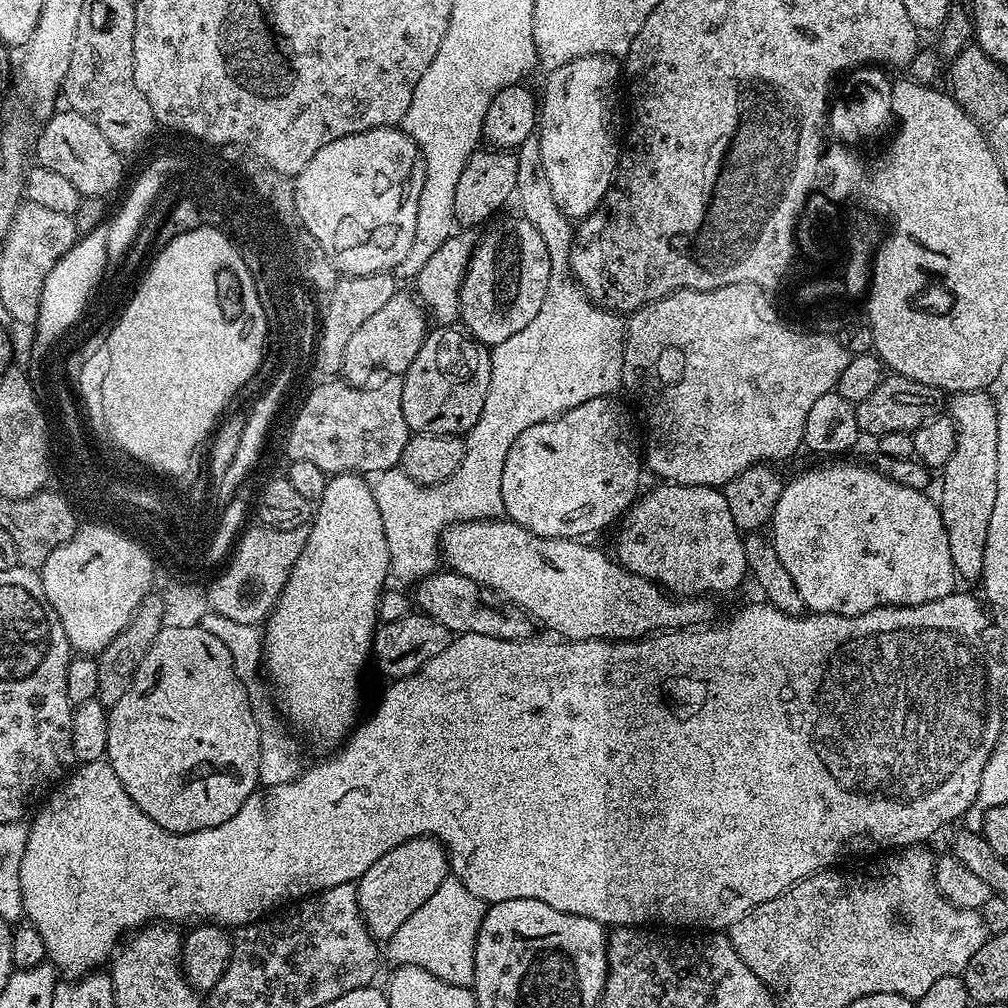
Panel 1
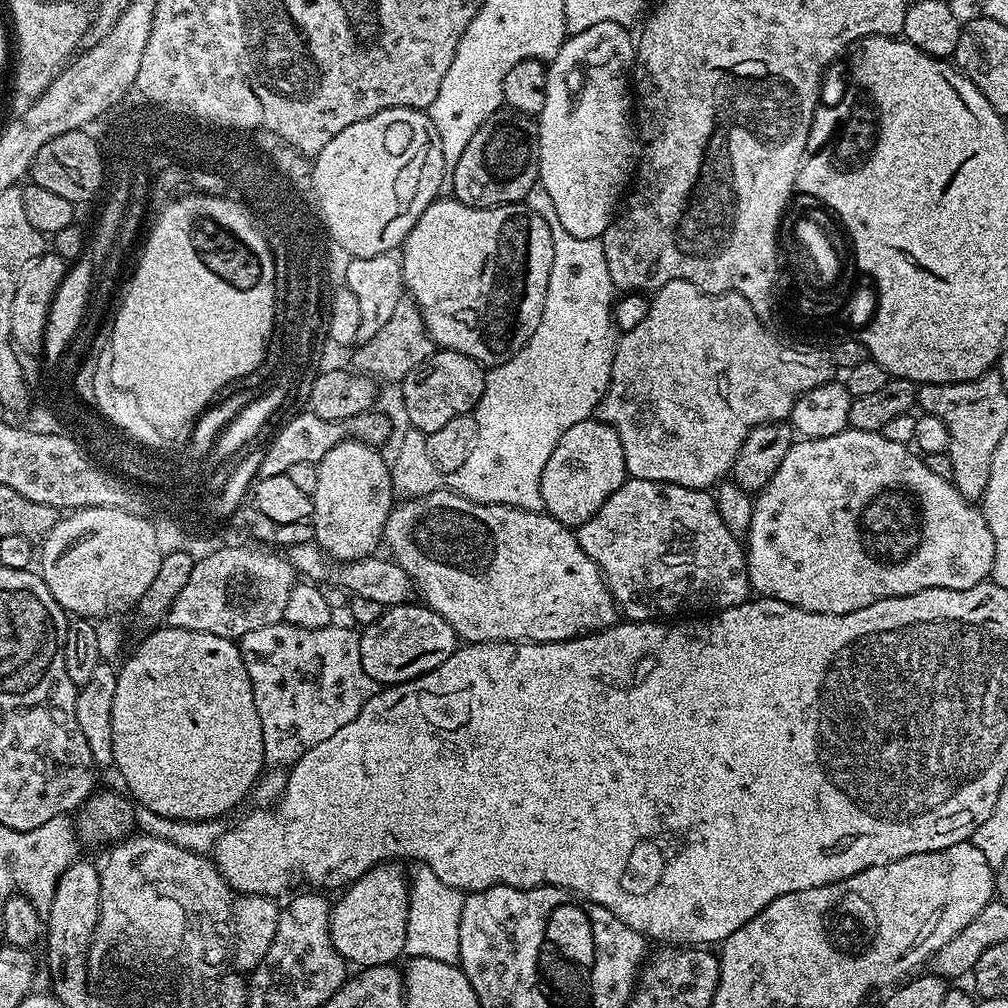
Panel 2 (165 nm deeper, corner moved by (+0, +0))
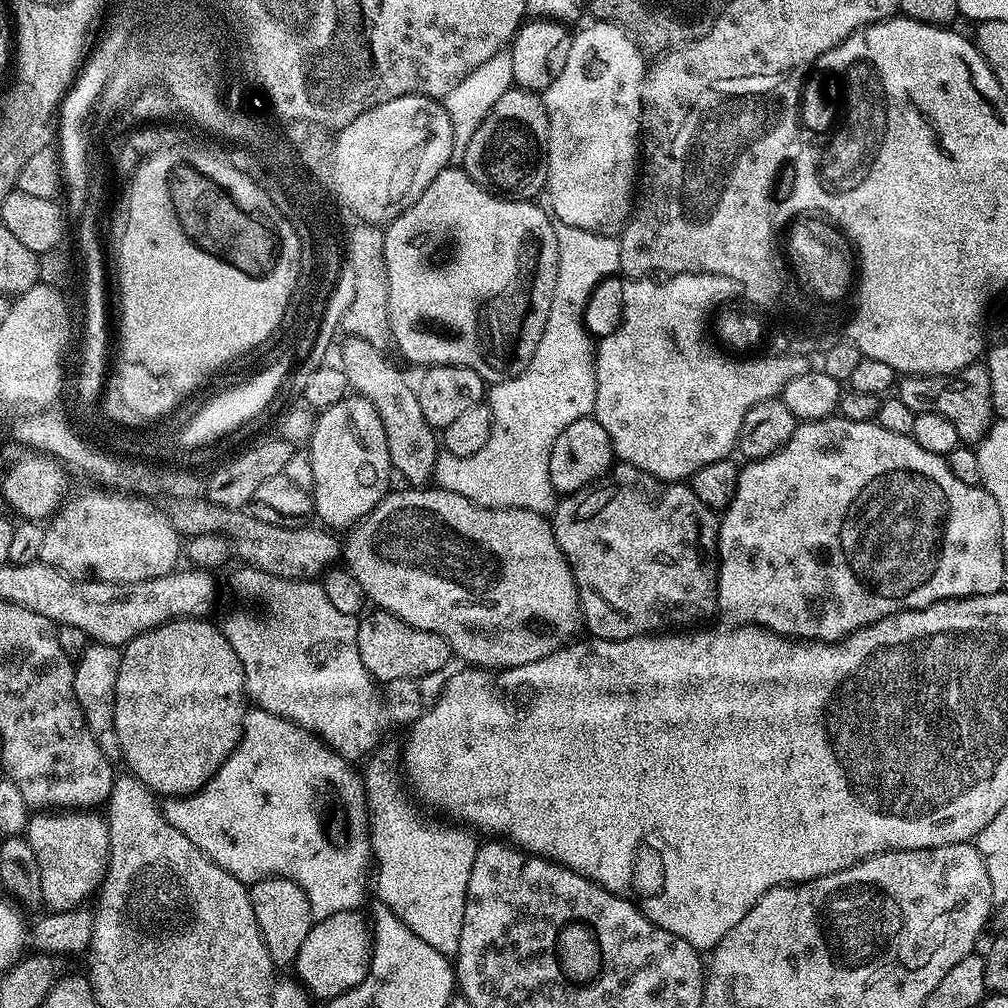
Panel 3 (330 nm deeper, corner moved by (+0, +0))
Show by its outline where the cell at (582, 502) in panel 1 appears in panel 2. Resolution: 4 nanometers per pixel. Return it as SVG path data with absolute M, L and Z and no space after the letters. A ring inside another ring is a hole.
M589 418L570 426L558 438L540 479L544 512L558 522L579 526L600 509L602 502L629 479L622 442L616 431L599 418Z

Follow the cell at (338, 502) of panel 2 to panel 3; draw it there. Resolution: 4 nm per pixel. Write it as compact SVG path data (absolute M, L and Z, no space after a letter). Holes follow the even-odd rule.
M348 394L316 417L310 451L314 462L312 503L319 523L332 530L351 529L369 516L388 495L388 479L394 476L386 446L386 430L378 410L365 396Z

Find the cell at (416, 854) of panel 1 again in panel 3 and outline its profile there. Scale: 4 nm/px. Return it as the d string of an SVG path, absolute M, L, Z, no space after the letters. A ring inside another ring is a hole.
M360 910L339 912L325 920L315 921L310 934L306 934L294 970L302 976L301 983L317 1001L330 1001L366 978L368 967L372 965L374 932L371 927L368 929L369 917L362 913Z

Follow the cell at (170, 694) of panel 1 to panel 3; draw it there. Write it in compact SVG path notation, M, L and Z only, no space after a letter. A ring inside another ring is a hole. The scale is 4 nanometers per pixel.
M181 618L144 632L129 644L123 645L118 670L118 686L114 698L114 726L118 730L118 742L123 763L128 763L127 771L148 787L149 792L160 798L169 796L191 796L226 762L226 758L238 746L244 737L244 717L246 715L246 693L244 690L244 671L242 662L238 662L238 654L234 654L234 646L226 639L223 631L216 628L204 618Z

